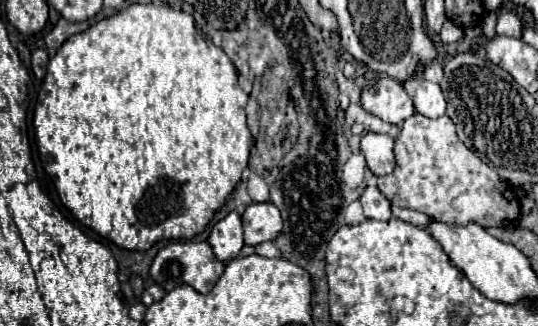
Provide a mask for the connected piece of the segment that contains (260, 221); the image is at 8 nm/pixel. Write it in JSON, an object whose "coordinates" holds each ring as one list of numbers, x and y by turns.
{"coordinates":[[252,203,242,213,244,243,260,245,264,241,274,241,282,231,280,211,272,203]]}

